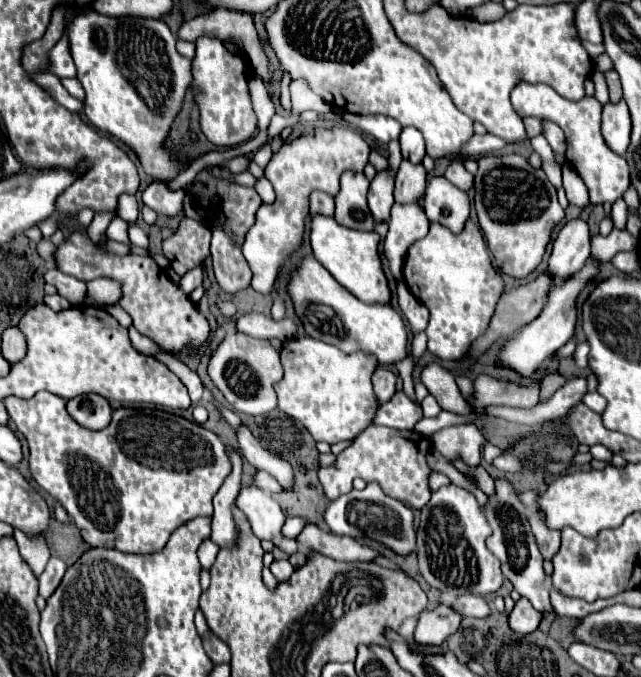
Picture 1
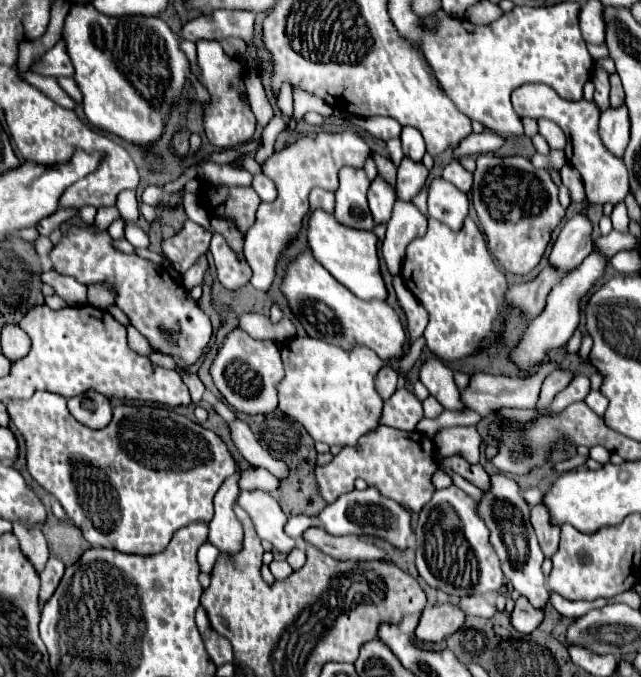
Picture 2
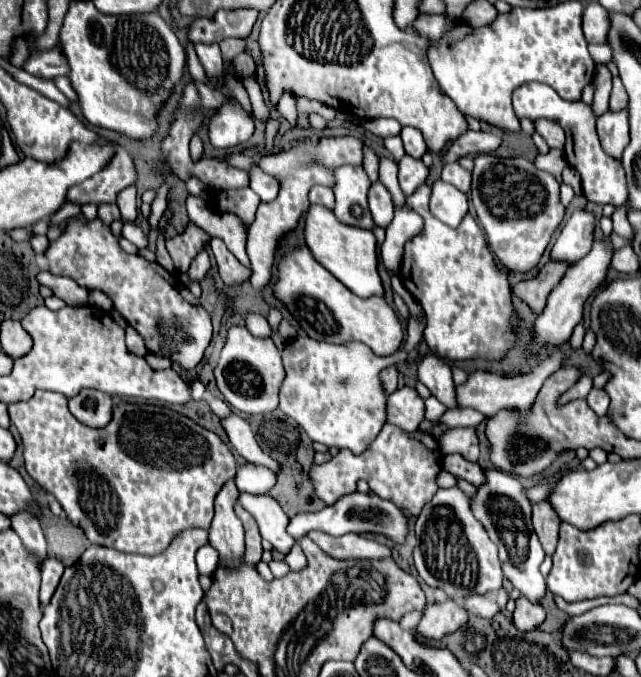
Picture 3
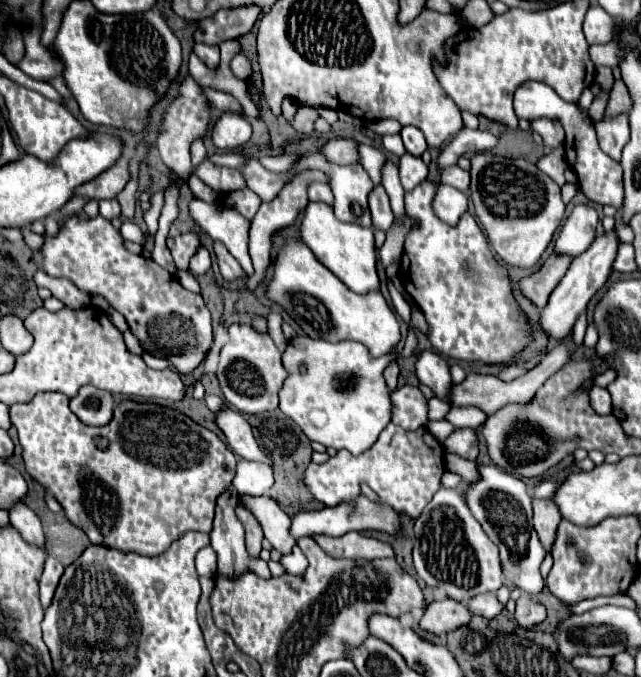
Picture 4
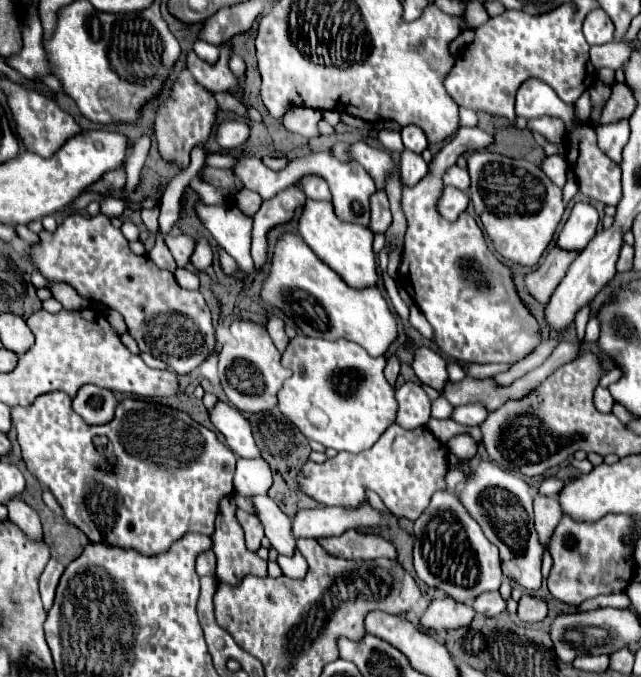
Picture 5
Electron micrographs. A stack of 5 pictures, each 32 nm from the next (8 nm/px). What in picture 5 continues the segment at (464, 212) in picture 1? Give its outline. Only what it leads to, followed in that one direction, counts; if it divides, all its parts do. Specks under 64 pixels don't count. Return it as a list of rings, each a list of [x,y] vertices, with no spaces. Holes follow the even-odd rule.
[[[442,188],[442,194],[438,198],[438,214],[450,222],[454,222],[466,208],[468,208],[468,196],[460,192],[458,188]]]

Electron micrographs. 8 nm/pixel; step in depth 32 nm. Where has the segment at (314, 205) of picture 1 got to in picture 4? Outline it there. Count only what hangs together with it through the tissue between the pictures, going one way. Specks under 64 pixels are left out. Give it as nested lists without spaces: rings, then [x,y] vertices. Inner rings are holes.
[[[310,184],[310,188],[308,188],[308,198],[310,198],[312,202],[324,202],[324,204],[328,204],[328,206],[332,206],[332,200],[334,200],[332,190],[330,190],[328,184]]]

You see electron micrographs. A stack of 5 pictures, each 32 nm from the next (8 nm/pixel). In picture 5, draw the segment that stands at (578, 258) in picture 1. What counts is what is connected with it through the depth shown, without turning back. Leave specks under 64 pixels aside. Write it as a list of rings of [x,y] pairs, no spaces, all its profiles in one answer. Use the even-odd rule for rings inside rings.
[[[578,202],[558,234],[558,248],[564,248],[568,252],[582,252],[596,234],[598,222],[600,220],[596,208],[586,202]]]

